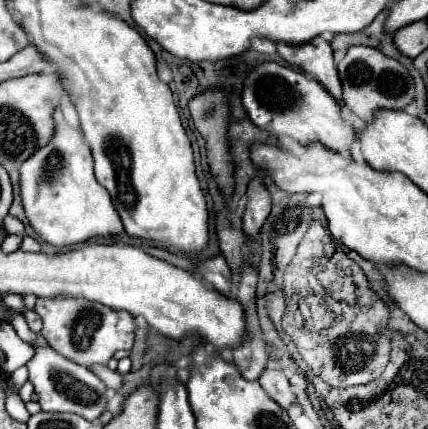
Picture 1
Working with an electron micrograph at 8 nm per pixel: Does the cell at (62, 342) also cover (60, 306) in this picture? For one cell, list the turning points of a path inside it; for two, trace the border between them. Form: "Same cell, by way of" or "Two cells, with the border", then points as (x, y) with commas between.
Same cell, by way of (59, 331)

